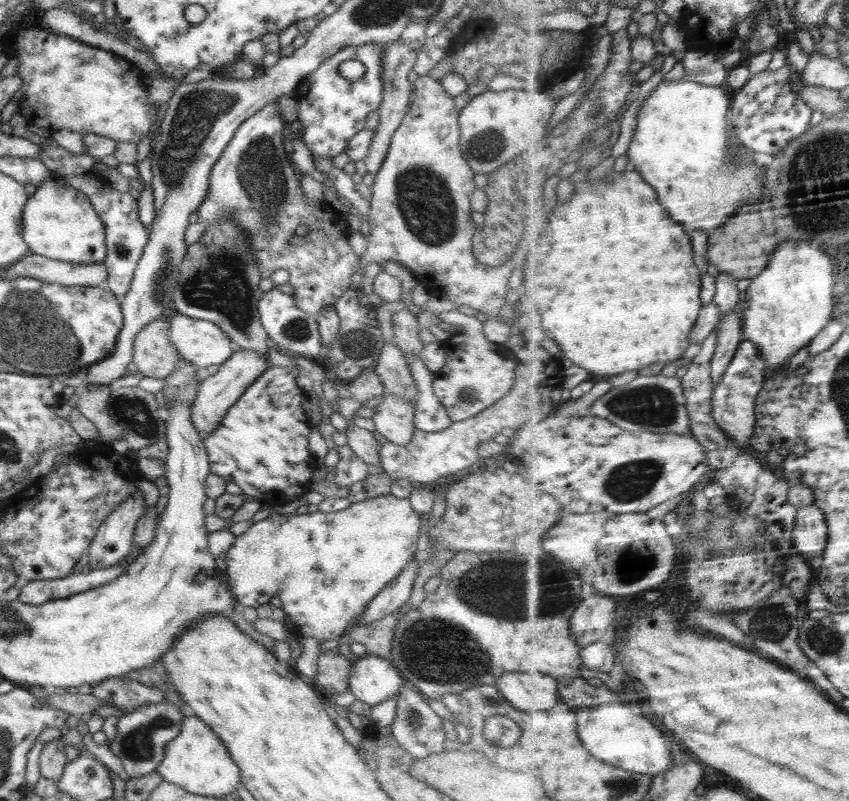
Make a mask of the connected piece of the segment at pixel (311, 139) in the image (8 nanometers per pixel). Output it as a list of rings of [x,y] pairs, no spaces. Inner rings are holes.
[[[375,43],[346,46],[324,60],[320,67],[300,81],[294,90],[292,97],[298,102],[298,119],[304,132],[300,136],[312,152],[313,160],[332,159],[340,152],[345,152],[350,139],[364,128],[368,113],[378,110],[383,91],[383,48],[384,45]],[[350,59],[356,59],[366,67],[366,74],[354,82],[344,80],[338,72],[340,63]]]

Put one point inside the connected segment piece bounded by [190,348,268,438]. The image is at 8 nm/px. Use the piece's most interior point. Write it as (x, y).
(218, 393)

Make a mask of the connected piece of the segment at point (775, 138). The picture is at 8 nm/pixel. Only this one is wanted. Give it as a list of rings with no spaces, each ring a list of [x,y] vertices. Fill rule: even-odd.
[[[791,65],[784,66],[776,72],[767,69],[753,75],[746,86],[736,91],[730,122],[735,125],[741,144],[755,152],[773,156],[780,154],[793,140],[801,138],[811,129],[813,108],[793,91],[796,73],[792,68]]]

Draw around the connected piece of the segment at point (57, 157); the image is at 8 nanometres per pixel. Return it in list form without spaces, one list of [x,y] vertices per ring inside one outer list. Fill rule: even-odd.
[[[56,141],[40,145],[41,153],[37,159],[41,160],[48,170],[64,177],[86,174],[97,162],[97,159],[87,153],[81,155],[71,153],[58,145]]]

